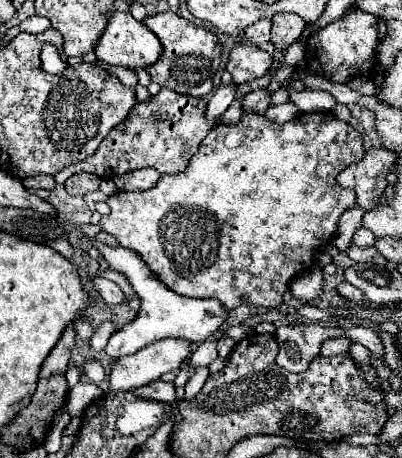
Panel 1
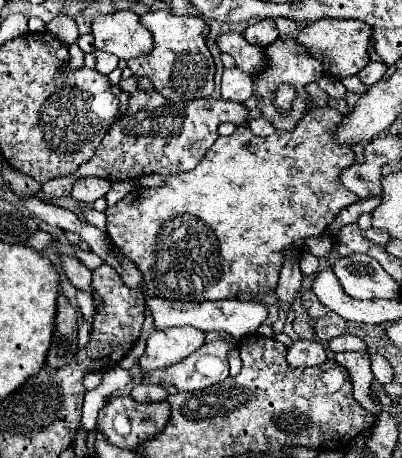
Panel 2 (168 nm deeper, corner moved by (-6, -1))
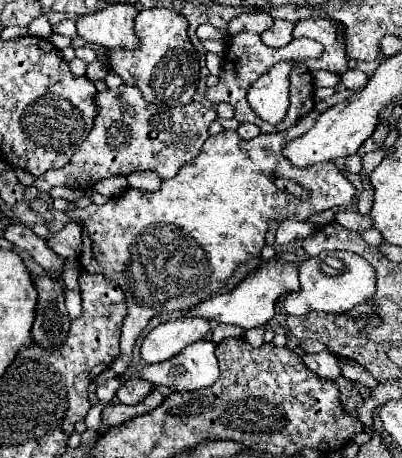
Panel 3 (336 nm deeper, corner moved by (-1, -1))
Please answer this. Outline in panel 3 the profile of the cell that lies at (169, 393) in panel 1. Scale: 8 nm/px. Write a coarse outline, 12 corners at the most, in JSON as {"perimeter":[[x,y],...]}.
{"perimeter":[[132,378],[116,390],[122,404],[138,404],[152,384]]}

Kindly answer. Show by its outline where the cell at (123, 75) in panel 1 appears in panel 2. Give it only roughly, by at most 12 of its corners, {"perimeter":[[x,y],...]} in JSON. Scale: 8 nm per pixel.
{"perimeter":[[99,52],[95,70],[101,74],[111,74],[119,62],[117,56]]}

